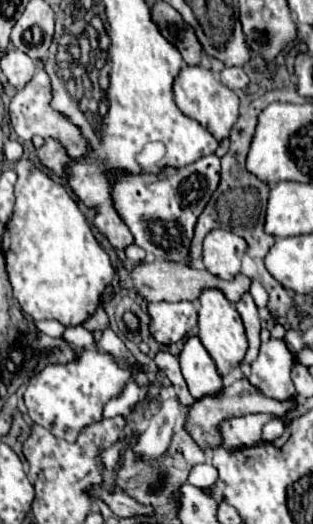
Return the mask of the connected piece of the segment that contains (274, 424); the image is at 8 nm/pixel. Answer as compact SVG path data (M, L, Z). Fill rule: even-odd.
M271 420L271 422L267 422L267 424L263 426L263 438L265 438L267 442L279 438L279 434L283 434L283 426L285 426L285 424L279 422L279 420Z

